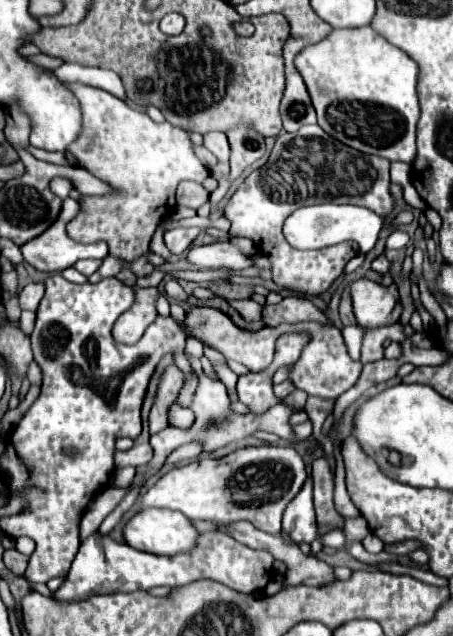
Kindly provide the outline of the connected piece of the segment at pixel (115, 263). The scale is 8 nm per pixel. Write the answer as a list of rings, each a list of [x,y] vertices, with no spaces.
[[[108,255],[108,257],[102,261],[100,269],[98,269],[94,275],[88,277],[88,281],[90,281],[90,283],[98,283],[98,281],[104,279],[104,277],[114,277],[114,275],[118,275],[118,273],[122,271],[124,263],[126,263],[126,261],[120,259],[120,257],[116,257],[116,255]]]

